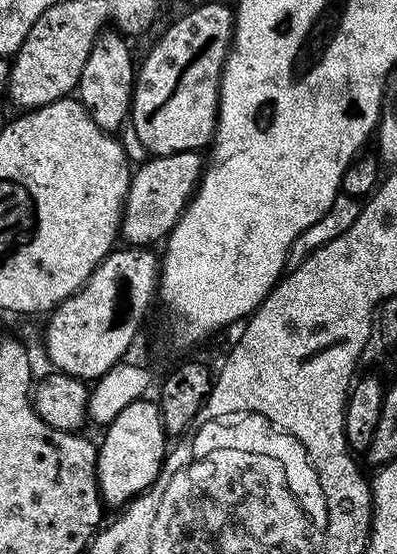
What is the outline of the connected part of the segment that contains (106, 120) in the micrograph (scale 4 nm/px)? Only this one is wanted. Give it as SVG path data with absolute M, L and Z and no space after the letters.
M103 31L95 41L95 46L89 52L77 88L77 99L87 108L87 114L107 133L118 134L128 124L131 115L131 96L135 94L135 75L137 72L136 58L131 58L131 49L126 36L115 31Z

